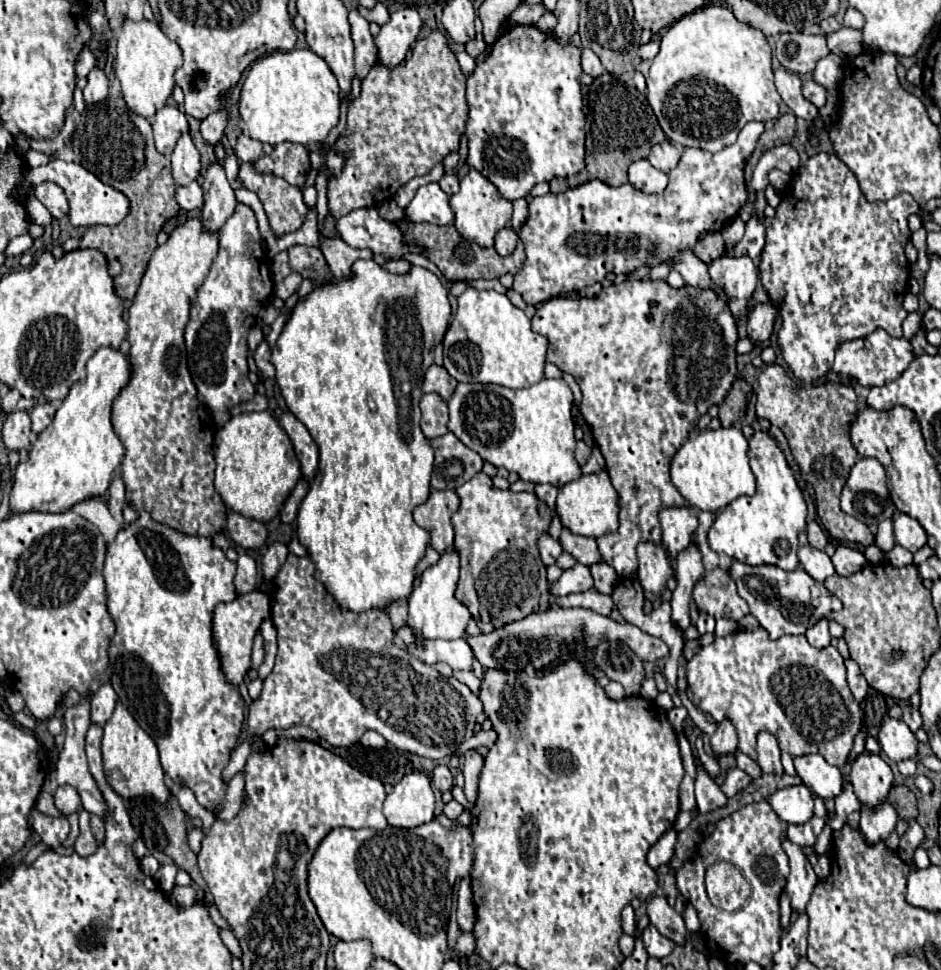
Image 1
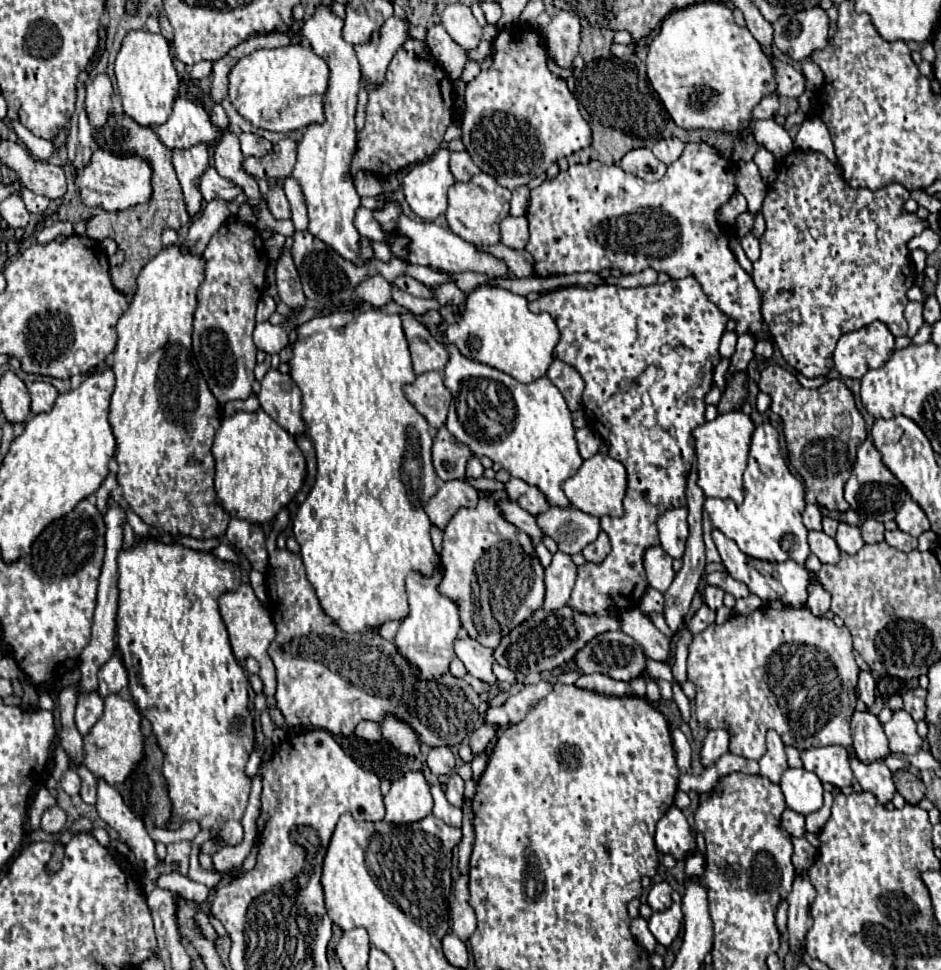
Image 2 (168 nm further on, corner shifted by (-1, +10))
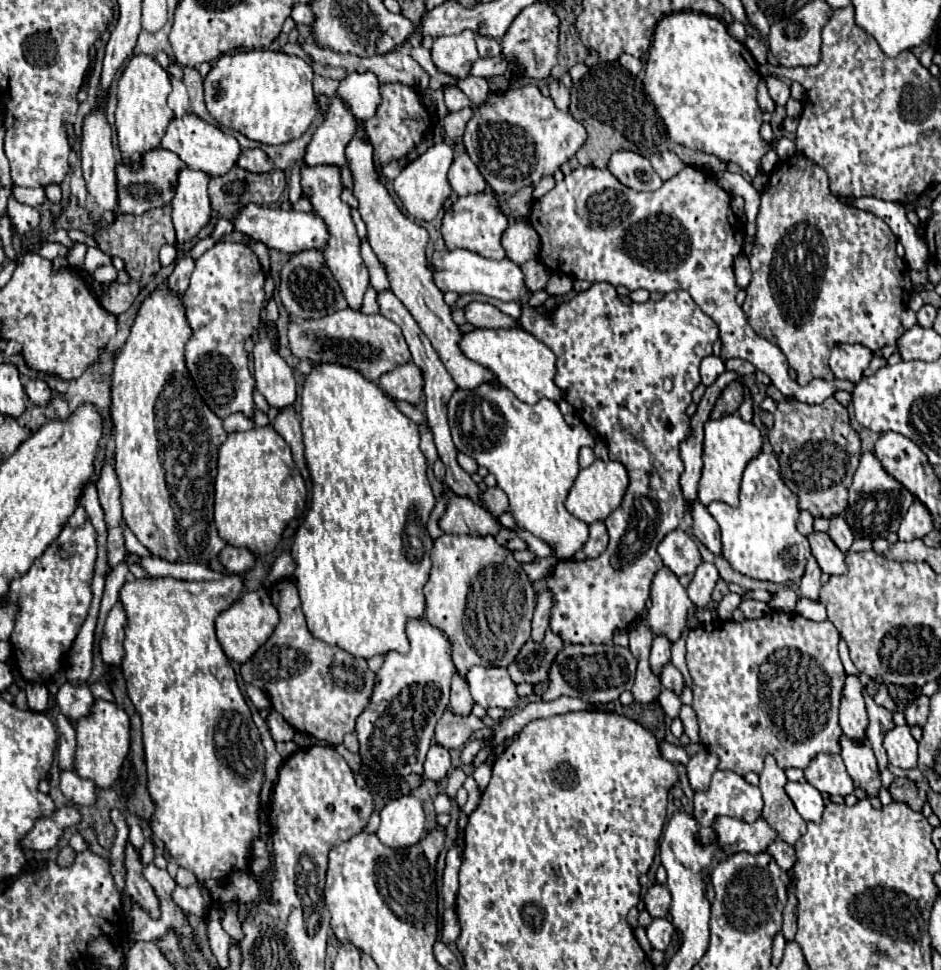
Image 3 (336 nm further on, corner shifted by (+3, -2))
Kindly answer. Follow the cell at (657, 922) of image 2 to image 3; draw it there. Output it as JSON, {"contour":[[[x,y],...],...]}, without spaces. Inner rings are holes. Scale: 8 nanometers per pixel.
{"contour":[[[653,918],[653,922],[647,926],[647,938],[655,950],[665,950],[671,942],[675,928],[667,918]]]}

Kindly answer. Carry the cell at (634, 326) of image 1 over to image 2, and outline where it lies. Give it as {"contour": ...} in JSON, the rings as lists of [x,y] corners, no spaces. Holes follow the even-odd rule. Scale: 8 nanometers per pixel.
{"contour":[[[695,278],[639,288],[619,288],[609,284],[593,288],[561,286],[543,292],[535,302],[529,302],[529,310],[535,314],[547,312],[555,320],[561,332],[555,356],[575,366],[585,380],[583,408],[587,424],[605,440],[605,444],[609,444],[609,456],[619,460],[629,476],[623,520],[601,520],[601,530],[609,536],[613,550],[601,566],[579,566],[569,606],[587,614],[607,614],[607,608],[613,604],[617,608],[637,608],[647,590],[643,552],[645,548],[659,544],[657,518],[669,508],[685,506],[687,476],[693,464],[691,430],[705,422],[703,400],[713,386],[713,370],[721,362],[719,342],[729,316],[707,298]]]}

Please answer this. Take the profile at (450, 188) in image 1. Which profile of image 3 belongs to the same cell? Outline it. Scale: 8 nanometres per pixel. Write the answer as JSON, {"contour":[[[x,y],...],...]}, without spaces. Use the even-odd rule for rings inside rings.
{"contour":[[[467,154],[455,156],[455,160],[449,168],[449,184],[457,196],[483,192],[487,186],[479,168],[475,166],[475,162]]]}

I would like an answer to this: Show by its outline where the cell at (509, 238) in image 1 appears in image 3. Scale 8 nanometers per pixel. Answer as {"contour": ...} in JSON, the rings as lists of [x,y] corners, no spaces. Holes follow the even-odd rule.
{"contour":[[[529,222],[511,224],[503,234],[503,248],[507,258],[515,264],[525,264],[541,252],[541,240]]]}

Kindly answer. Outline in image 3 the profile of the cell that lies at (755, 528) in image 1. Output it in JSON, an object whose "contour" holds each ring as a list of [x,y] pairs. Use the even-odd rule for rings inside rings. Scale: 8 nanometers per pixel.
{"contour":[[[761,452],[747,464],[737,508],[731,508],[725,502],[711,502],[707,508],[721,526],[723,558],[735,572],[767,582],[791,582],[803,576],[811,548],[807,538],[795,528],[799,518],[797,496],[783,484],[779,462],[773,454]]]}

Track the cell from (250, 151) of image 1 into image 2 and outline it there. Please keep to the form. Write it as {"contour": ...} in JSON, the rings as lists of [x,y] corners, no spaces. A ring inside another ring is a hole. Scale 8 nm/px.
{"contour":[[[239,134],[243,156],[263,156],[271,150],[271,142],[257,134]]]}

